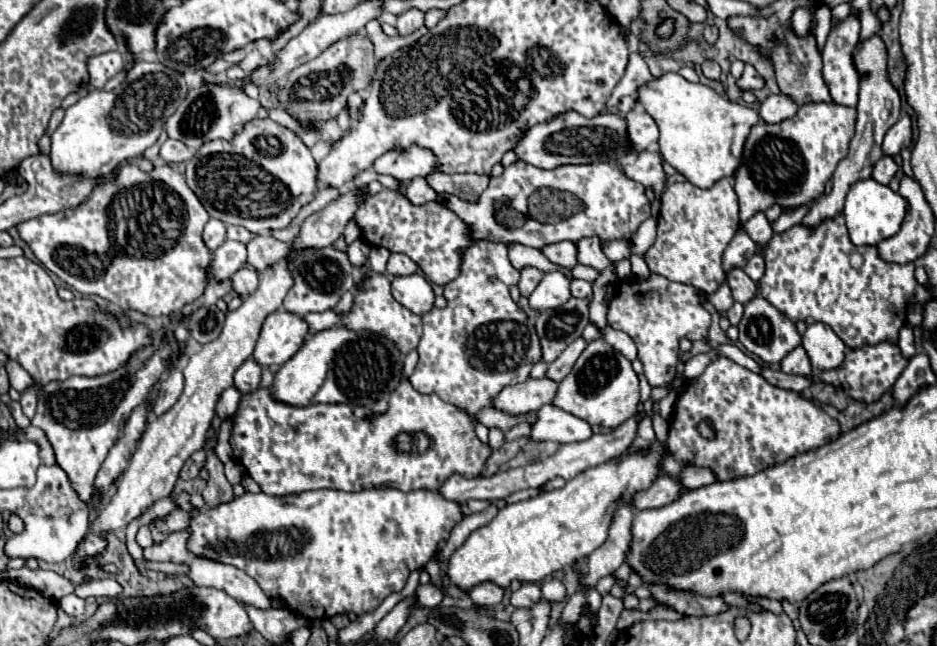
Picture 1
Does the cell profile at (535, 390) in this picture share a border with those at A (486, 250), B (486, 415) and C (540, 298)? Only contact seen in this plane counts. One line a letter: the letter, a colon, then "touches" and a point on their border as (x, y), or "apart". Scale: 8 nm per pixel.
A: touches (506, 386)
B: touches (511, 414)
C: apart

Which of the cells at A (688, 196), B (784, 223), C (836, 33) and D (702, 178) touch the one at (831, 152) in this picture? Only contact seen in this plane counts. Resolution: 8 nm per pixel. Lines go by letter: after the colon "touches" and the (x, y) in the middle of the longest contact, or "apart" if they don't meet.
A: touches (737, 201)
B: touches (796, 207)
C: touches (844, 105)
D: touches (743, 149)

